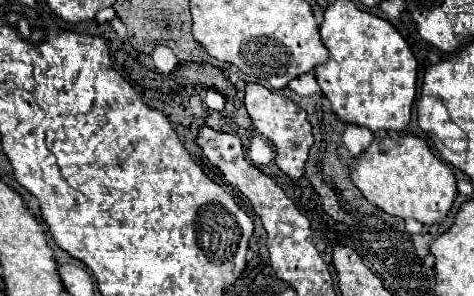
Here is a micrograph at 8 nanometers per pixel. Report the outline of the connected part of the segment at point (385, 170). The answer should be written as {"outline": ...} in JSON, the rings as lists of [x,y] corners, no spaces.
{"outline":[[[416,134],[374,138],[372,144],[356,156],[350,180],[358,186],[364,198],[380,210],[398,218],[414,218],[422,224],[436,224],[438,220],[444,220],[456,198],[454,172],[442,164],[432,154],[426,140]]]}

